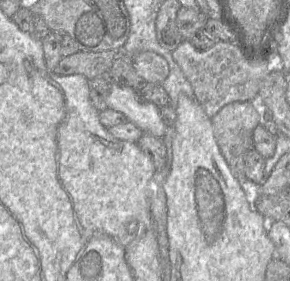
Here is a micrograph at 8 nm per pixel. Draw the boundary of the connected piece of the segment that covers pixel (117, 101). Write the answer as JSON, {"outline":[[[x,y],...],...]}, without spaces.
{"outline":[[[112,84],[107,106],[125,115],[127,121],[143,132],[158,138],[163,138],[166,133],[167,126],[160,117],[159,108],[129,87]]]}

